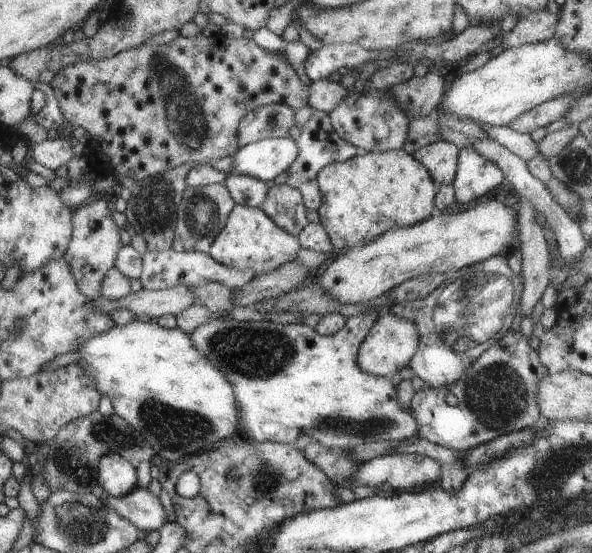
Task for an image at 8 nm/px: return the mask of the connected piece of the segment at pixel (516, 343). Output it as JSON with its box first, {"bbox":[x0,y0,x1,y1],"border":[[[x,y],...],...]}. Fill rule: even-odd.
{"bbox":[408,330,547,452],"border":[[[507,330],[493,346],[483,350],[453,384],[443,388],[423,386],[413,393],[408,408],[413,414],[413,420],[417,422],[419,438],[435,446],[465,452],[474,446],[496,440],[509,430],[533,426],[541,418],[537,408],[537,382],[547,373],[539,362],[537,351],[527,344],[527,338],[519,330]]]}

